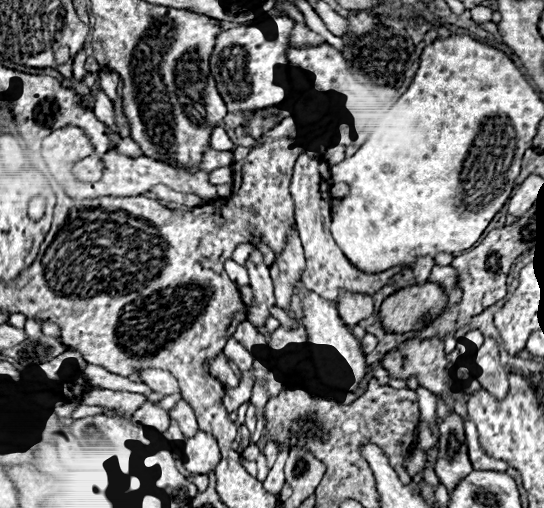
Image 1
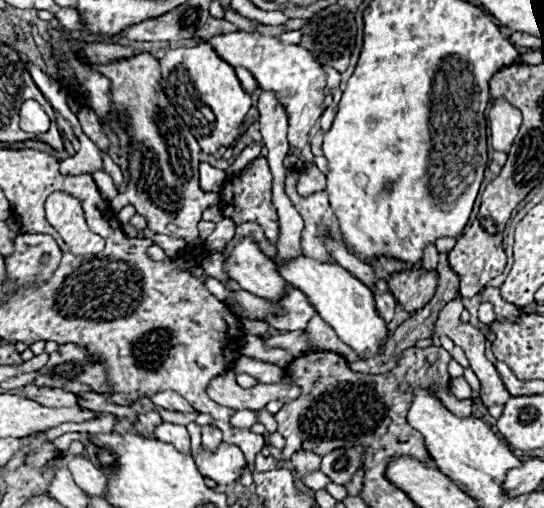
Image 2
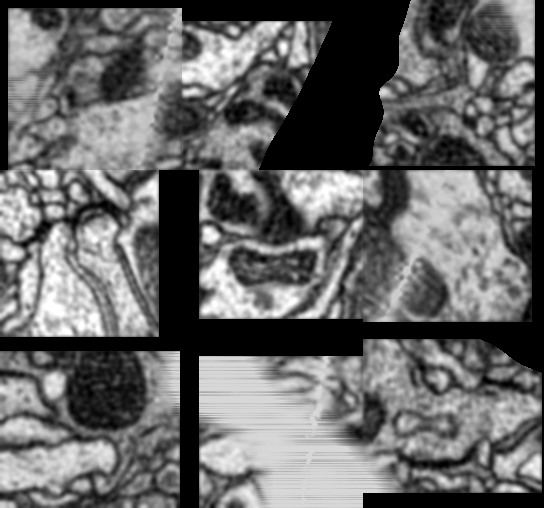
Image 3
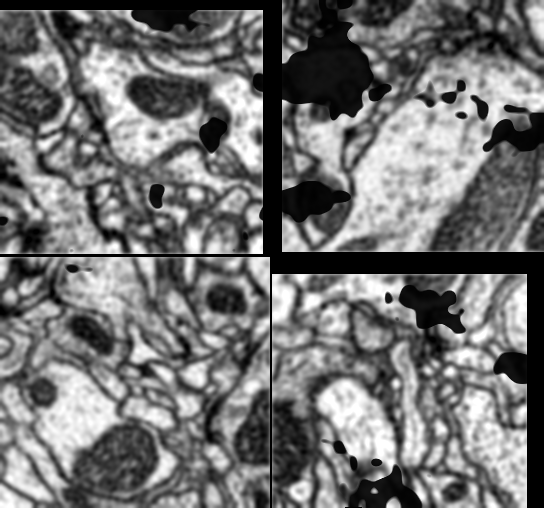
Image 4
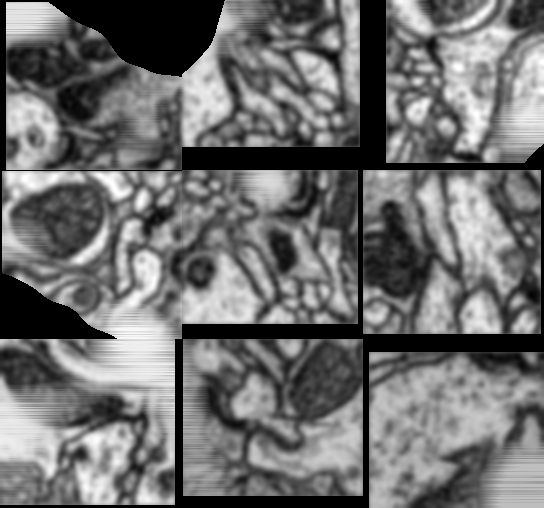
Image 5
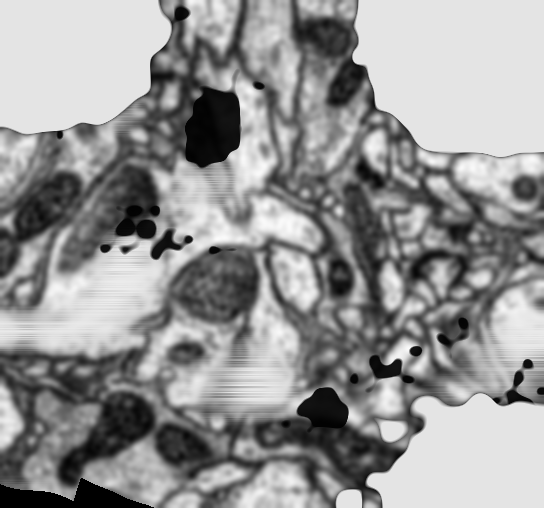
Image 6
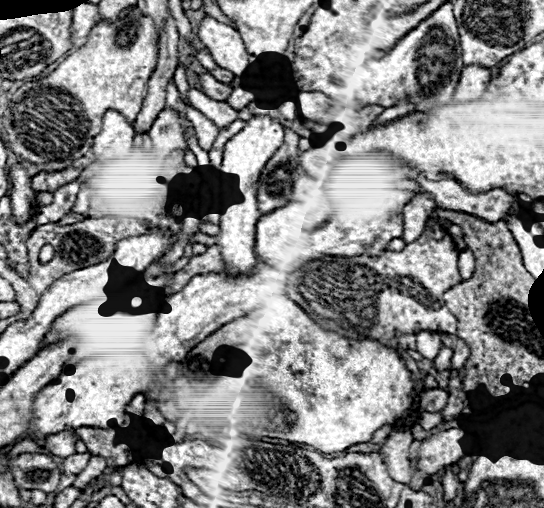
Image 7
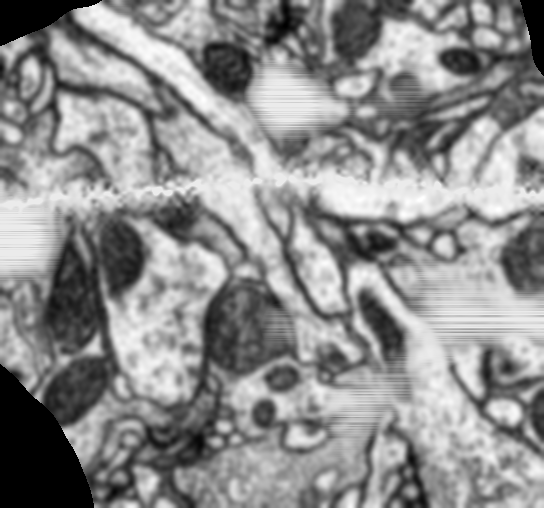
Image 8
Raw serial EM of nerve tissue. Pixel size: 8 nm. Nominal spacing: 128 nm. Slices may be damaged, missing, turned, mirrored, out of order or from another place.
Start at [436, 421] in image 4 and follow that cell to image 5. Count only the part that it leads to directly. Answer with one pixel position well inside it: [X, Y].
[398, 138]

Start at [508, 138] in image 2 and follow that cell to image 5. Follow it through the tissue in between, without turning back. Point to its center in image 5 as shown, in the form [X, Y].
[531, 437]

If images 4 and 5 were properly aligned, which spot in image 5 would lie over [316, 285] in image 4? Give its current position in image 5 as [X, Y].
[325, 453]

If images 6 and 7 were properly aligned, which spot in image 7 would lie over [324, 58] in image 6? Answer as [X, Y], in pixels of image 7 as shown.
[86, 279]

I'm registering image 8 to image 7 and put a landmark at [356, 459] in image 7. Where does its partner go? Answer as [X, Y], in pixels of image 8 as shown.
[102, 385]

